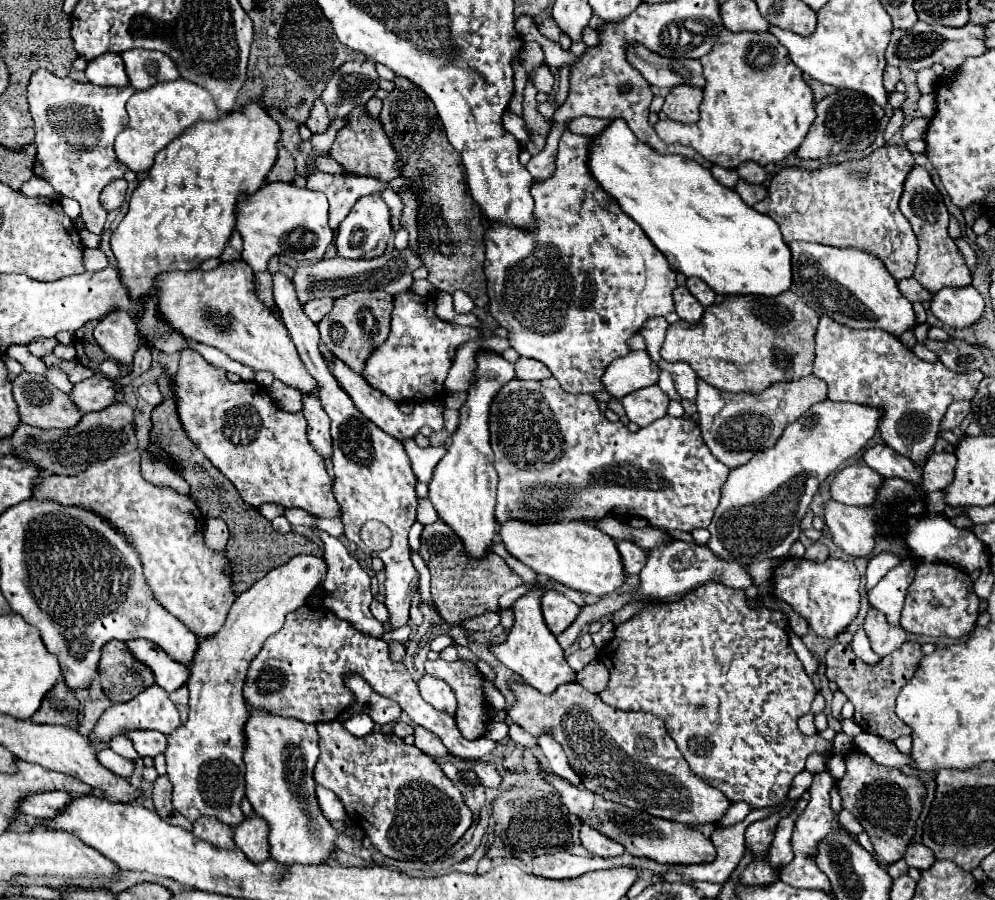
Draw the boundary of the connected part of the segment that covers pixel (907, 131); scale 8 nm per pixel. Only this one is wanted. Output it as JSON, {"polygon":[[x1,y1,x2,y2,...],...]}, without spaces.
{"polygon":[[914,118,910,120,904,128,902,128,902,136,904,140,914,140,914,138,924,138,924,132,928,130,928,118]]}

